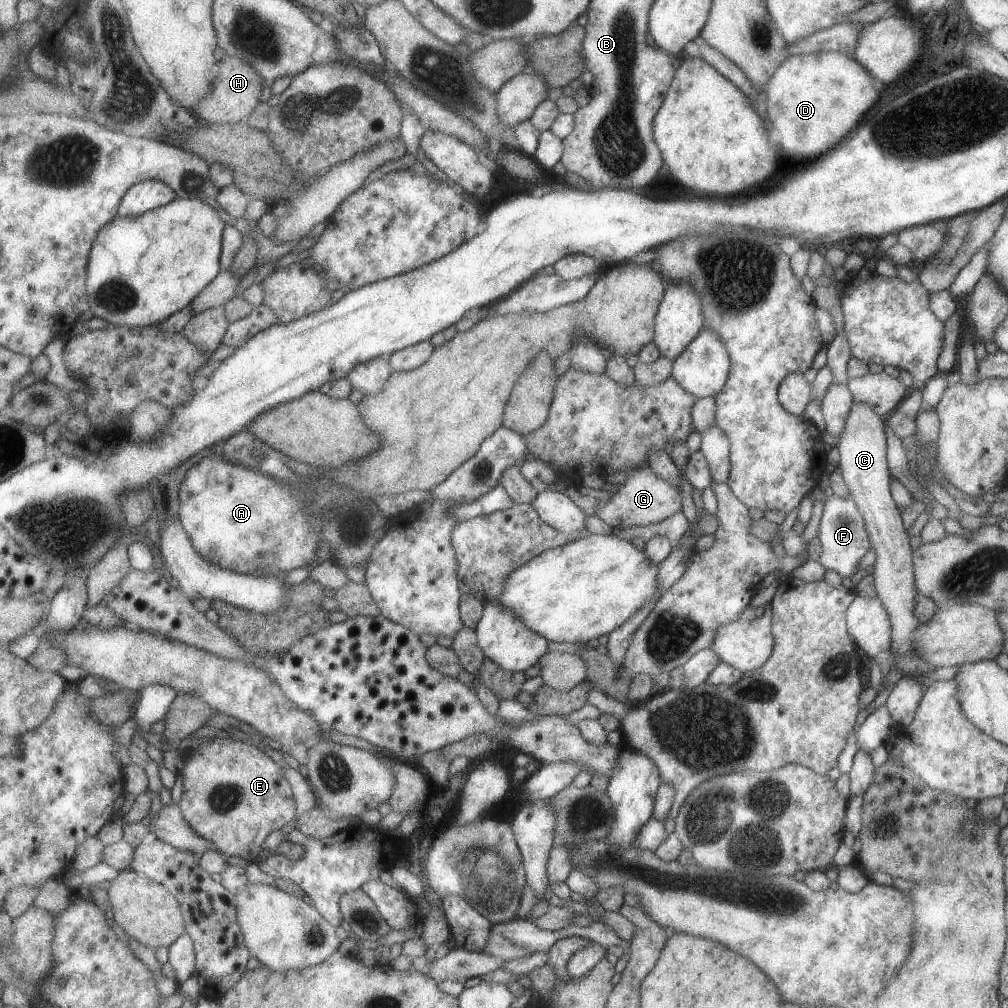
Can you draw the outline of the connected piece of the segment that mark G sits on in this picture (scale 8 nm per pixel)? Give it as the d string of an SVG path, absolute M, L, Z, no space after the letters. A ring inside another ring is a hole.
M648 466L633 469L627 472L627 479L620 485L619 490L613 493L609 500L600 502L599 506L596 506L595 516L611 528L619 525L647 526L661 522L675 514L681 508L681 495L679 494L679 490L661 480Z

